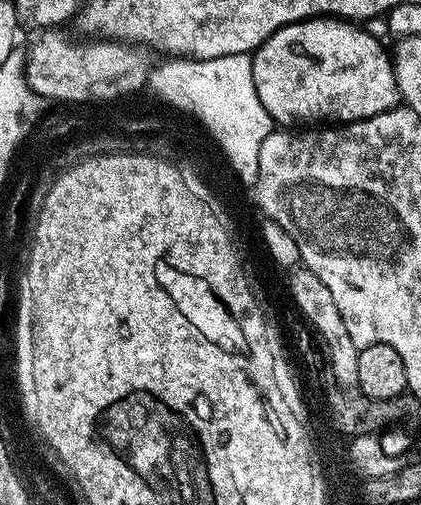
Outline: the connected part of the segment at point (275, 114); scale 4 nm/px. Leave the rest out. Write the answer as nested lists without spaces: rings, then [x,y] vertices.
[[[309,17],[305,21],[289,23],[285,27],[277,30],[274,37],[265,39],[261,47],[255,50],[251,57],[251,66],[253,67],[253,87],[257,87],[257,99],[261,99],[261,107],[269,111],[272,122],[279,127],[311,127],[316,123],[350,123],[353,121],[364,121],[378,113],[384,113],[390,109],[396,108],[400,104],[401,98],[397,79],[395,78],[395,67],[393,57],[390,52],[383,50],[384,42],[369,35],[362,24],[345,21],[338,17]]]

